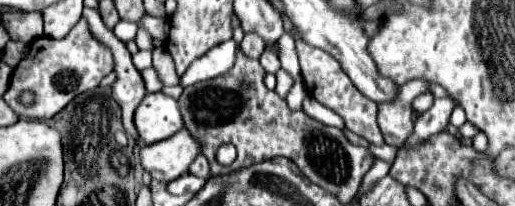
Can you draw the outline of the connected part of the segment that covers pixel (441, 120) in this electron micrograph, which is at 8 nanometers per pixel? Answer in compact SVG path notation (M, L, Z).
M435 99L433 107L417 117L415 131L407 139L407 143L421 143L435 133L445 131L447 123L449 123L449 117L451 117L451 111L453 111L453 101L451 99Z

